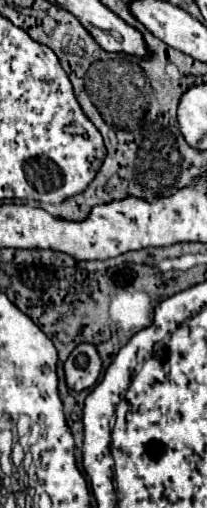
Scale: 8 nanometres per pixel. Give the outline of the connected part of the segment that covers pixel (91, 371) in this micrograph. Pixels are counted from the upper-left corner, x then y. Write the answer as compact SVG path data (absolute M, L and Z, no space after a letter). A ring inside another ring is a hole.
M79 343L71 351L71 355L65 363L67 385L73 391L89 389L97 383L101 369L103 369L103 363L101 363L101 357L97 353L97 347L91 343Z

